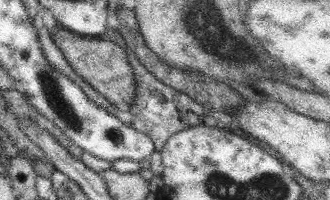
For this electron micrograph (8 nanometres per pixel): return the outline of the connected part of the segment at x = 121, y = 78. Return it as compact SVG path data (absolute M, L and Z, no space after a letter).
M60 26L50 30L52 41L63 53L69 66L88 86L118 109L131 109L135 92L133 69L123 47L111 40L78 35Z

